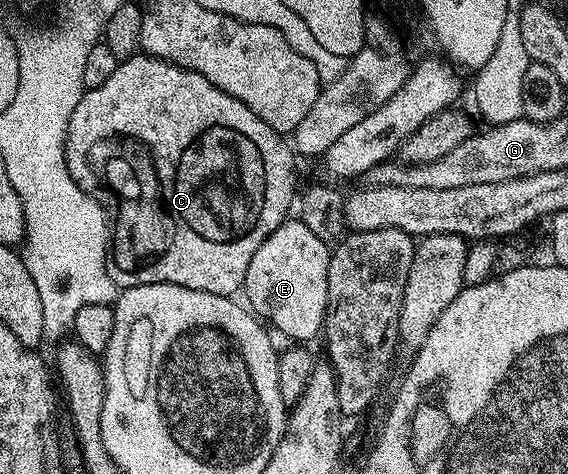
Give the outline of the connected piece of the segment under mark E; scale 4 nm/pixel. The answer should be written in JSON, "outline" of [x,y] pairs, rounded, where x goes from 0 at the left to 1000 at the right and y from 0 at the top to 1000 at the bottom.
{"outline":[[[509,458],[500,464],[461,517],[440,542],[440,568],[433,568],[433,584],[426,608],[428,629],[435,646],[467,684],[496,694],[496,703],[514,711],[519,719],[542,719],[565,705],[570,694],[570,665],[577,656],[577,542],[581,521],[572,506],[560,502],[539,475],[532,475],[526,460]]]}

